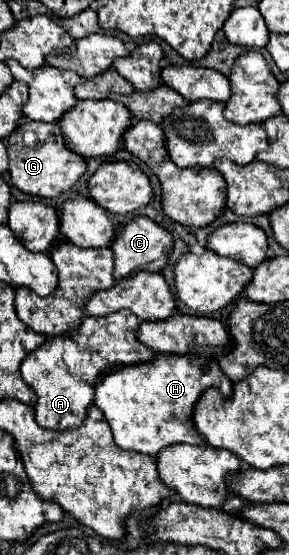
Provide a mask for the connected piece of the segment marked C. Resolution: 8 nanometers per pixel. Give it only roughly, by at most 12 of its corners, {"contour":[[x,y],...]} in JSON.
{"contour":[[147,216],[111,242],[115,280],[161,272],[173,236]]}

